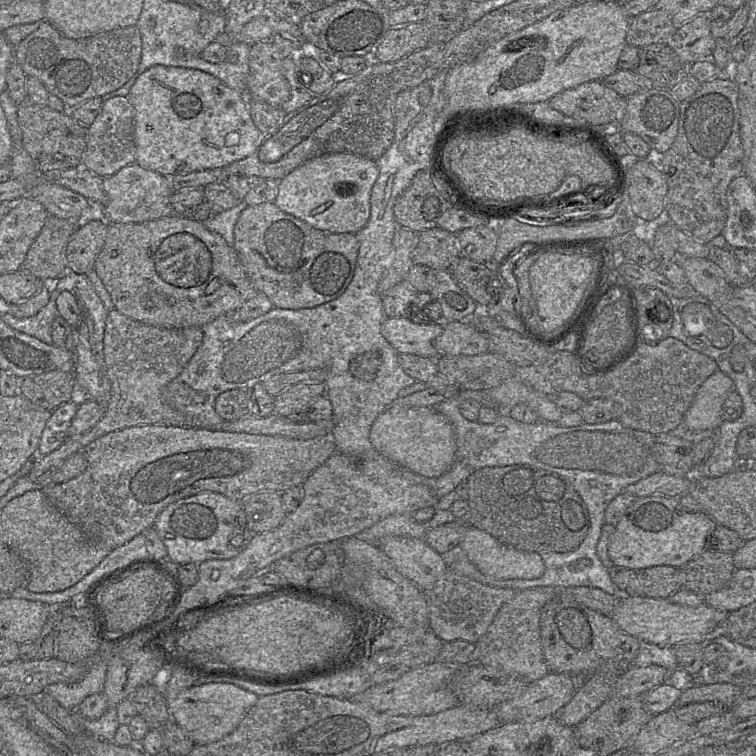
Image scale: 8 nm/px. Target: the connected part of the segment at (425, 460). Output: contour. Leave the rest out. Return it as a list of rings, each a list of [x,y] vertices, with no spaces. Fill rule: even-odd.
[[[390,405],[374,421],[369,438],[382,456],[426,478],[441,476],[456,460],[453,426],[435,407]]]

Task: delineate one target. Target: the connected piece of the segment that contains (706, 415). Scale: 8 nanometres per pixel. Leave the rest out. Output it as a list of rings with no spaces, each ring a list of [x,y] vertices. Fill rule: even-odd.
[[[717,369],[699,387],[683,423],[694,431],[716,430],[723,421],[723,403],[732,390],[733,380]]]

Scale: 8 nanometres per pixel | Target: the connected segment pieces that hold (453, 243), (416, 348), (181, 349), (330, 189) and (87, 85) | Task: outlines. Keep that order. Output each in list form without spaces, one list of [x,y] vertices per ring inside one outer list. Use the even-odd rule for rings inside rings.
[[[435,227],[419,233],[418,244],[413,251],[413,263],[430,267],[434,271],[451,270],[460,258],[457,233]]]
[[[385,318],[381,334],[399,353],[438,358],[436,339],[442,333],[442,323],[414,323],[411,318]]]
[[[116,309],[108,311],[103,340],[105,374],[110,383],[107,405],[100,421],[89,431],[69,437],[55,451],[40,457],[28,478],[36,484],[55,484],[52,477],[71,455],[110,432],[142,425],[193,427],[192,420],[162,400],[165,386],[186,367],[203,341],[198,327],[159,328],[135,321]]]
[[[329,153],[313,158],[279,181],[275,205],[321,231],[357,233],[369,221],[370,196],[379,176],[375,160],[354,153]]]
[[[42,21],[36,31],[15,47],[14,53],[15,61],[21,66],[26,76],[37,78],[49,93],[58,97],[68,110],[72,110],[92,98],[118,90],[131,79],[141,62],[142,39],[136,25],[117,28],[87,38],[70,39],[63,36],[47,21]]]

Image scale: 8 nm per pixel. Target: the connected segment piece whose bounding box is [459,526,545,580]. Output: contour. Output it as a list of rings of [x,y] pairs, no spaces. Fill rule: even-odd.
[[[468,526],[459,545],[468,559],[482,574],[497,580],[535,579],[541,577],[545,572],[545,565],[540,554],[517,550],[510,545],[499,542],[487,532],[475,527]]]

